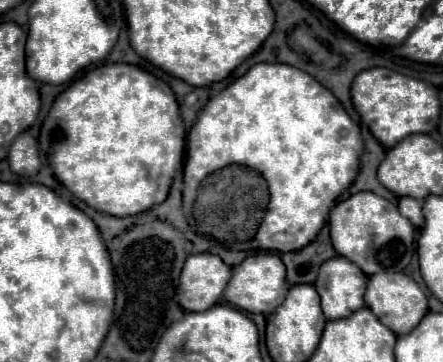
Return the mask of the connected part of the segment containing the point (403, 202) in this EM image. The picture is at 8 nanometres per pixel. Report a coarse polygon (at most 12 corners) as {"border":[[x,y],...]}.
{"border":[[410,196],[398,200],[398,210],[422,228],[422,202]]}

